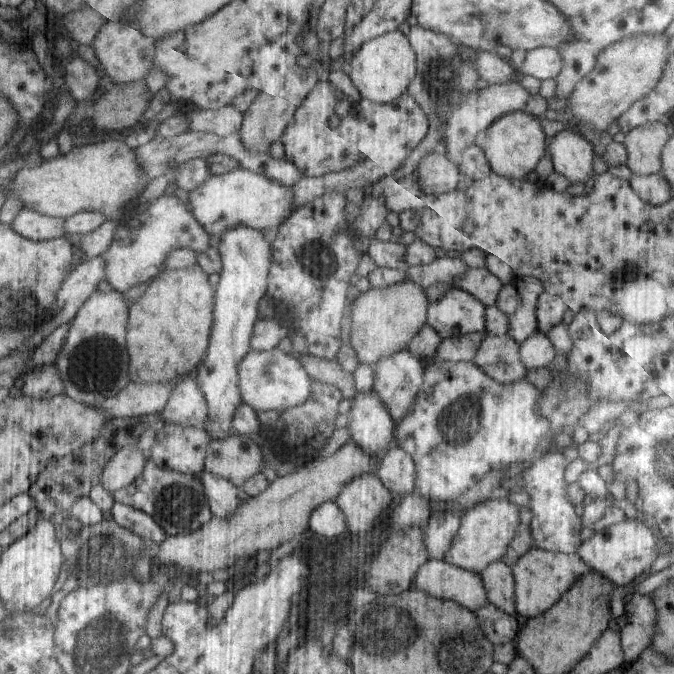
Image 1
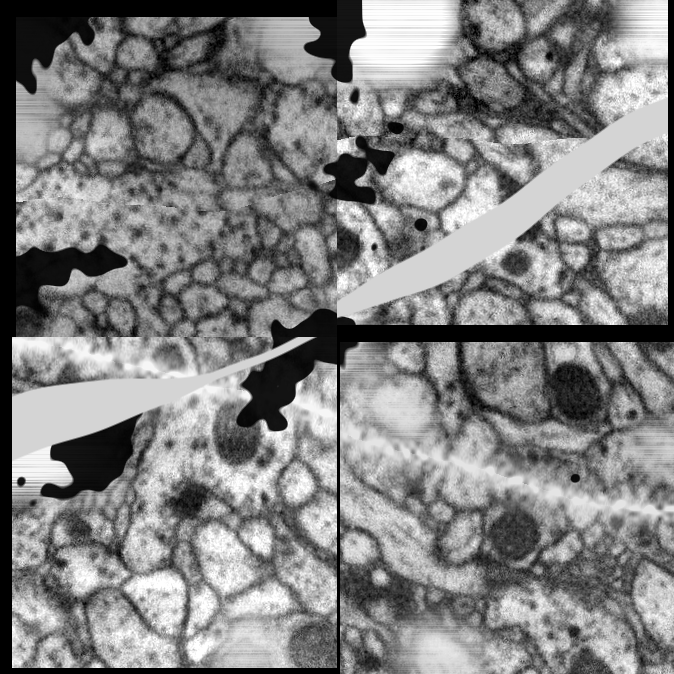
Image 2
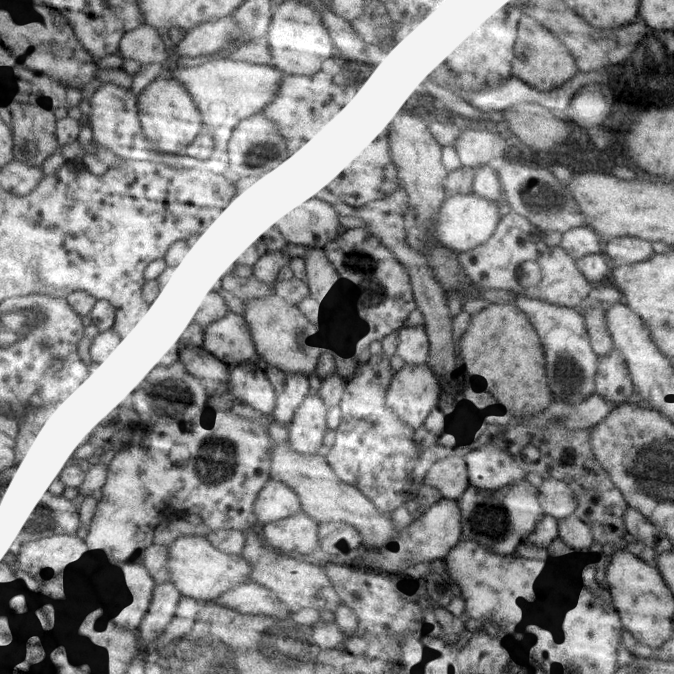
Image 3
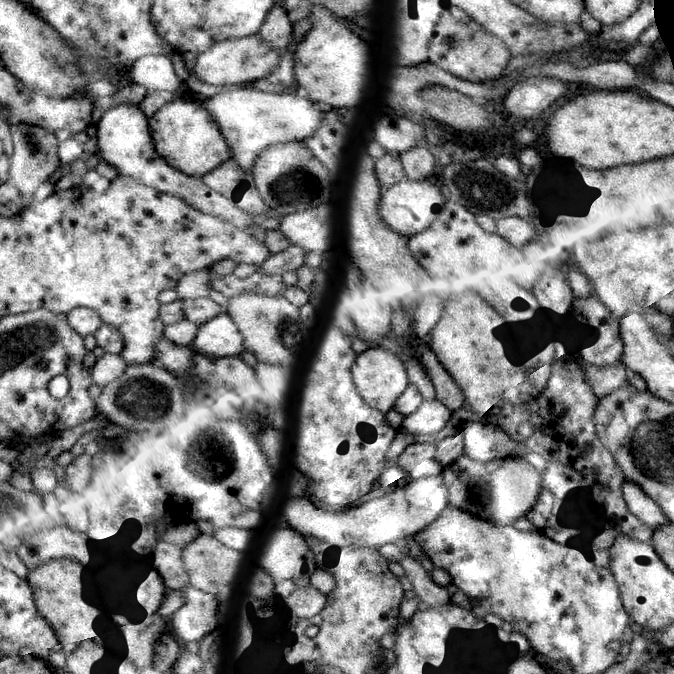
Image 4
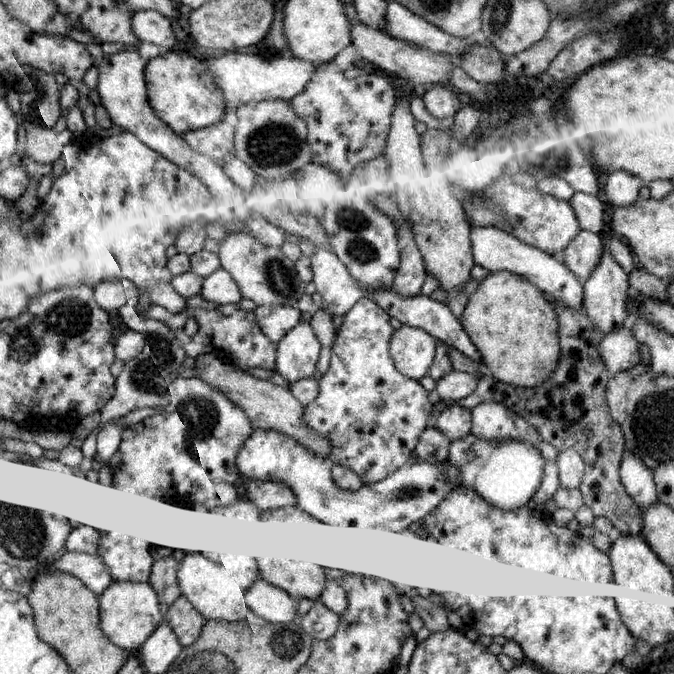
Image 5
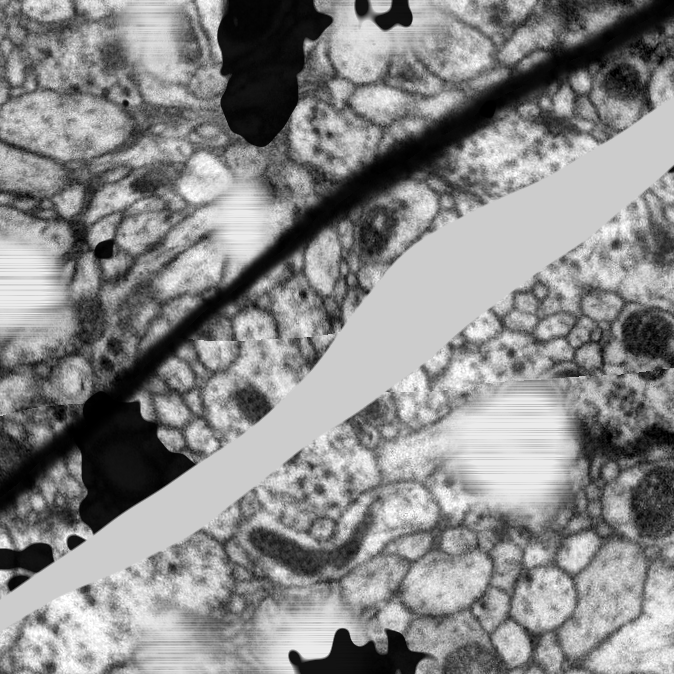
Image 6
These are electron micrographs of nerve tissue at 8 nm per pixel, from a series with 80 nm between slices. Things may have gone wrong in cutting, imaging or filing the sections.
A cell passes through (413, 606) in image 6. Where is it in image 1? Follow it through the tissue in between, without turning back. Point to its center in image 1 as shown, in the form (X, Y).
(483, 533)

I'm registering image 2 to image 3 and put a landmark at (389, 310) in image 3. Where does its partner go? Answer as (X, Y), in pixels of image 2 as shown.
(368, 270)

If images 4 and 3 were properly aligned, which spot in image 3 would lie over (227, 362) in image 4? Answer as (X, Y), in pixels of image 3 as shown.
(240, 362)

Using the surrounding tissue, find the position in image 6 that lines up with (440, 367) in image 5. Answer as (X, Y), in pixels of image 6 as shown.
(187, 353)

